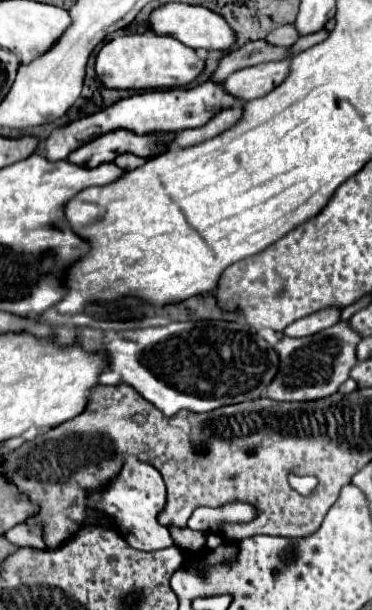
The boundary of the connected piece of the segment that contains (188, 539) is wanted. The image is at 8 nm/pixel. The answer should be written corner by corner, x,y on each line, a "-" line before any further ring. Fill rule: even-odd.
169,528
175,544
183,550
189,550
191,554
199,552
205,548
205,534
201,532
191,532
189,528

